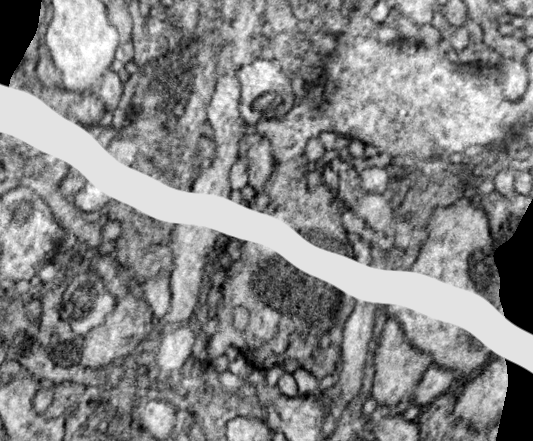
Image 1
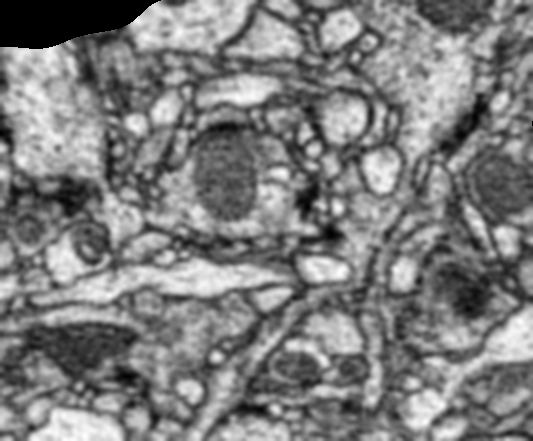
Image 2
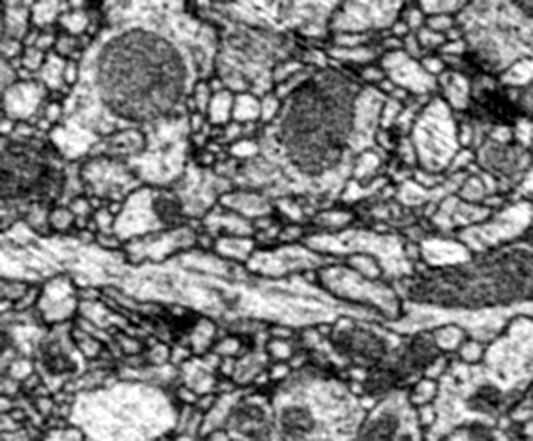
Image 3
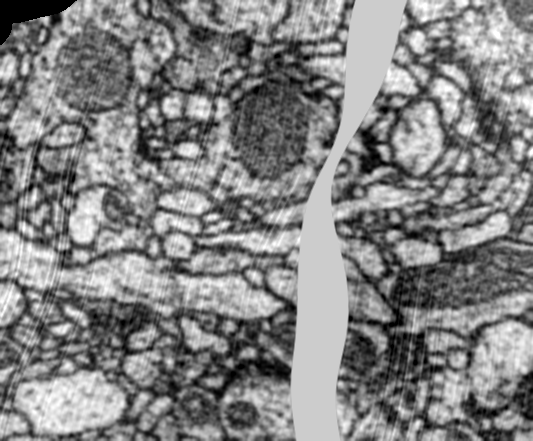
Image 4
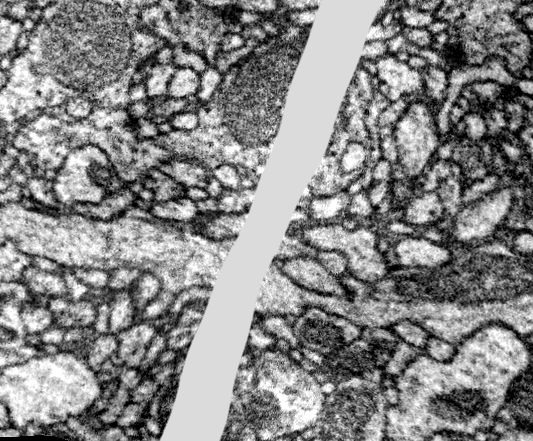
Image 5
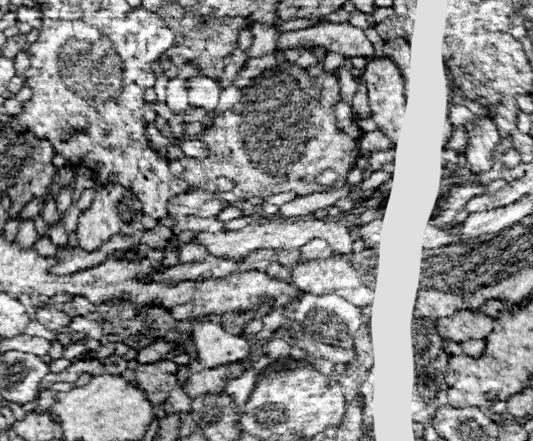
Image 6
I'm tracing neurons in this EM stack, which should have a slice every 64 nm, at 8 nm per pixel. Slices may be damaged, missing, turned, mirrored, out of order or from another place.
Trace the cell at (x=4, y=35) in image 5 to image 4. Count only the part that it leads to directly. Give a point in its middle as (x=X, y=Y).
(x=5, y=69)

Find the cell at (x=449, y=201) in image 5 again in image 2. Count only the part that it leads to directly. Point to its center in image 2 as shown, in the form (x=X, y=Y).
(x=381, y=169)

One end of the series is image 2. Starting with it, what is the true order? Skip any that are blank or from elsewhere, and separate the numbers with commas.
2, 1, 6, 4, 3, 5

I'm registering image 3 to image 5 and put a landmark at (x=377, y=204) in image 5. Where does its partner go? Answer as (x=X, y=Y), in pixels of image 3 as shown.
(x=402, y=206)

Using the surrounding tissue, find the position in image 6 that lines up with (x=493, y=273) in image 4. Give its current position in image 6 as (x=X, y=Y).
(x=513, y=255)

